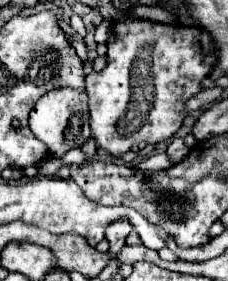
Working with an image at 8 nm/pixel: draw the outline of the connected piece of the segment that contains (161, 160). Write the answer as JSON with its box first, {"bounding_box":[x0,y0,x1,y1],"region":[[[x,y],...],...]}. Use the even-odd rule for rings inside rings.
{"bounding_box":[136,152,172,170],"region":[[[158,152],[146,160],[140,160],[140,164],[136,168],[140,168],[140,170],[166,170],[170,166],[172,166],[170,156],[166,152]]]}

